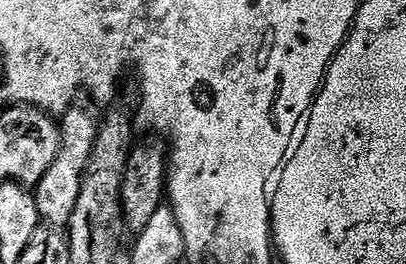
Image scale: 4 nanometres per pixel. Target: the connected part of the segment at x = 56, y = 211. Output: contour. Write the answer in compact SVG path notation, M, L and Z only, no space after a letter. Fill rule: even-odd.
M71 107L61 114L59 151L56 152L56 157L44 177L32 189L39 218L50 227L69 226L72 211L76 211L76 199L80 199L82 176L92 155L92 147L96 143L99 122L96 117L94 121L93 115L88 110L78 108Z

